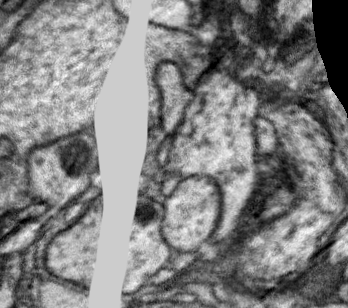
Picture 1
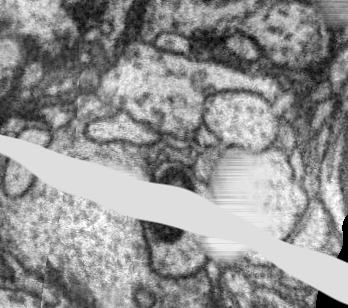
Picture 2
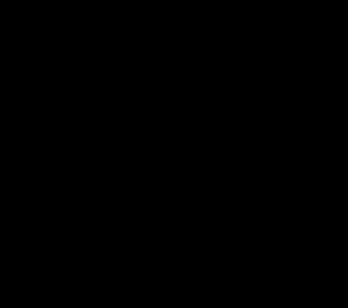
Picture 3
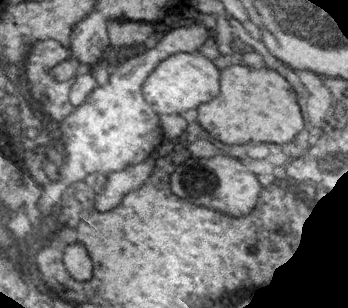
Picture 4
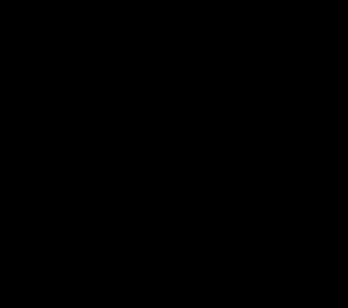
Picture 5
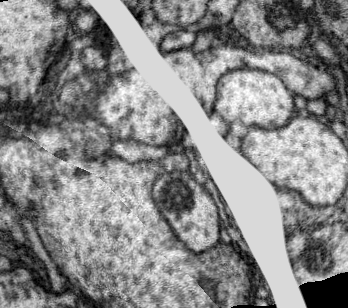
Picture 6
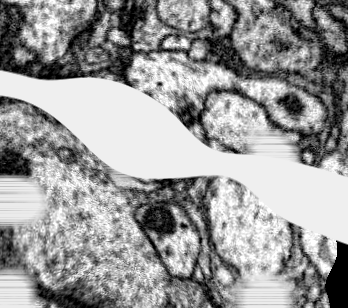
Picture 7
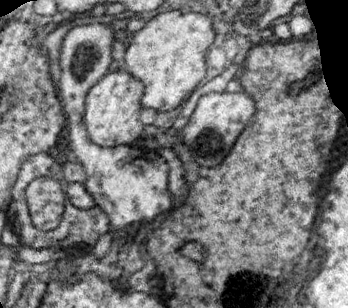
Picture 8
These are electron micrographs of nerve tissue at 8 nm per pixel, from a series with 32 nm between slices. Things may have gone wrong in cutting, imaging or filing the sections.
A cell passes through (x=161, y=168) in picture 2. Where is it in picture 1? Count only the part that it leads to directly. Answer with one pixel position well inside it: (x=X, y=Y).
(x=54, y=176)

